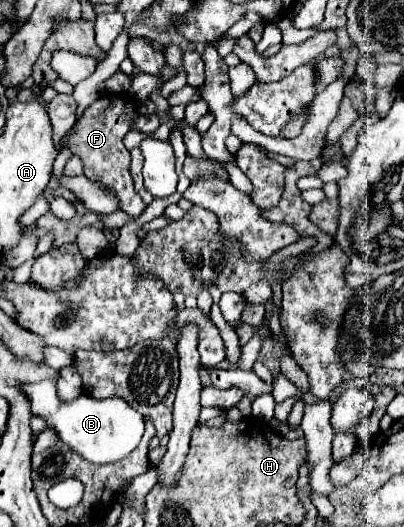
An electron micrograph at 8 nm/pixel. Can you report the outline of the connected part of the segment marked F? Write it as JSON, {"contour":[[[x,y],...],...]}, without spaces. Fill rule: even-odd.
{"contour":[[[105,94],[83,112],[83,116],[75,124],[75,132],[67,140],[67,148],[83,160],[83,174],[89,180],[95,180],[95,182],[103,184],[107,190],[111,190],[117,196],[117,200],[123,204],[123,206],[119,206],[119,210],[129,216],[135,216],[135,218],[147,206],[143,204],[141,196],[135,192],[133,178],[129,172],[131,156],[129,156],[129,150],[123,148],[121,140],[129,132],[129,128],[137,116],[139,116],[139,112],[137,112],[137,104],[133,100],[127,100],[127,96],[125,96],[125,102],[123,102],[121,96]]]}

